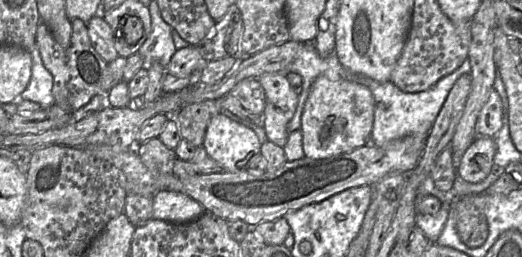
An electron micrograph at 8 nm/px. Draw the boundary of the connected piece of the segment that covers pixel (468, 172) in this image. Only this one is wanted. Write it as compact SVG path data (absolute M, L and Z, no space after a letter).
M492 137L476 139L464 153L458 172L469 183L483 181L491 172L497 150Z

